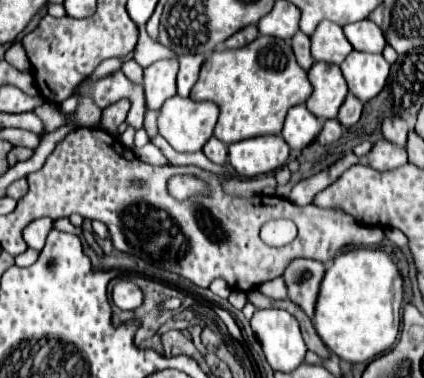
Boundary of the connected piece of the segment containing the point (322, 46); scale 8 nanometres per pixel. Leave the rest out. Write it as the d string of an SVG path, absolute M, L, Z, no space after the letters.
M322 20L316 30L310 34L310 52L316 62L328 62L328 64L340 64L354 48L346 40L342 28L334 22Z

